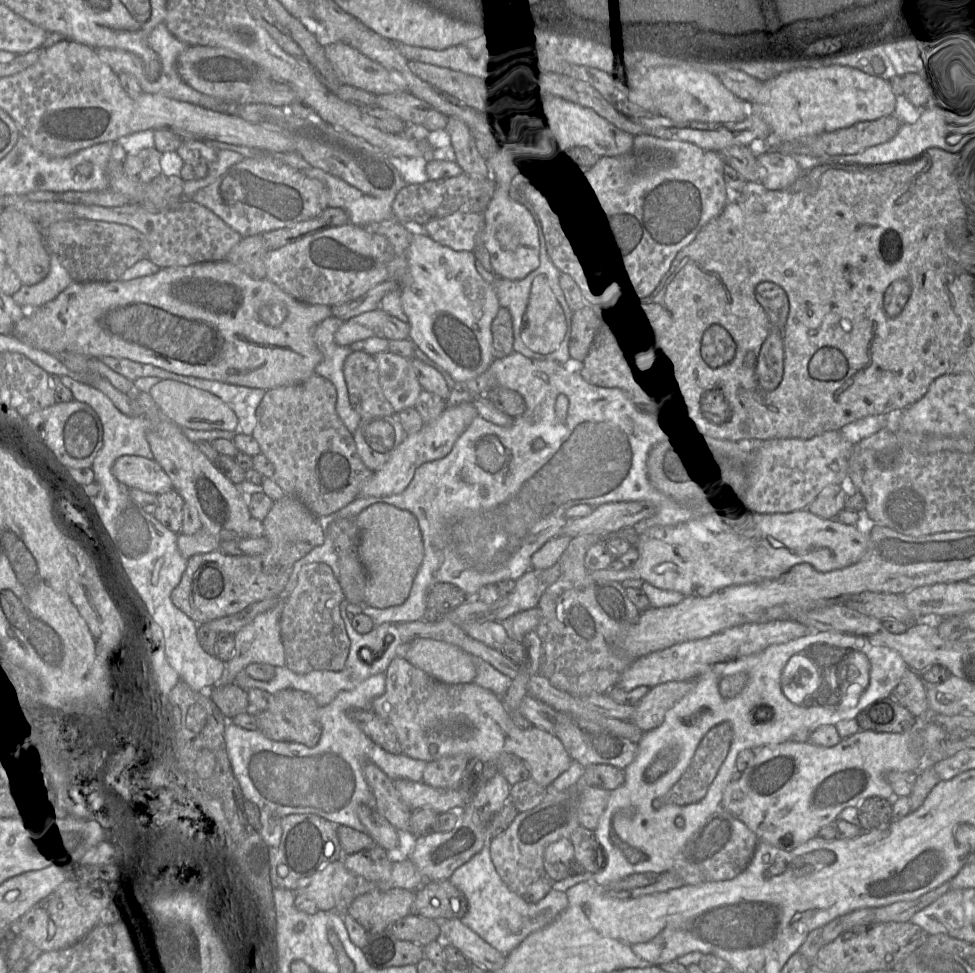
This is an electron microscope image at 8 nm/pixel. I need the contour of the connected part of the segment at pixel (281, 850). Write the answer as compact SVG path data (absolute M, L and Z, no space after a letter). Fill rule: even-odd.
M290 814L282 818L282 836L278 846L269 848L272 887L296 891L302 881L327 864L341 860L341 845L337 837L338 824L315 814Z

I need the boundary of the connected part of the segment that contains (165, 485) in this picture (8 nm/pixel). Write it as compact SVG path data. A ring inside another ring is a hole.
M123 455L115 460L111 472L129 489L138 489L156 495L173 489L170 477L154 459Z

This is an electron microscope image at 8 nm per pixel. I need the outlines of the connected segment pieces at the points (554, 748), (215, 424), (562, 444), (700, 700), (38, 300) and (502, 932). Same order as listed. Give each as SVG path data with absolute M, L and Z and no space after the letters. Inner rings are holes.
M404 657L395 658L393 662L390 664L387 671L385 672L385 675L386 675L385 692L381 696L373 700L370 710L373 711L377 716L386 720L391 726L393 726L402 749L402 754L412 759L421 760L428 763L444 757L466 756L468 758L479 758L484 761L493 762L496 759L496 757L498 757L500 754L511 753L518 756L527 763L530 770L530 777L538 785L546 789L548 788L548 786L551 785L551 783L556 778L558 778L563 772L565 772L570 767L570 764L573 761L572 758L567 753L560 739L554 733L547 732L535 726L528 729L522 729L518 727L514 723L513 719L509 716L508 712L506 711L502 698L496 696L490 690L485 689L474 682L465 684L448 684L441 682L433 678L432 676L428 675L423 670L413 666Z
M164 379L153 385L149 391L155 404L175 424L193 430L223 430L237 432L238 417L235 412L216 395L181 383Z
M514 351L503 358L495 359L480 376L465 383L454 384L457 403L472 401L496 387L505 387L519 393L526 404L525 412L514 418L513 423L507 427L493 424L478 415L460 435L448 455L426 462L416 469L413 479L403 492L381 497L357 497L335 513L319 517L325 541L294 564L279 599L286 600L291 595L297 585L299 572L310 563L327 564L339 578L338 557L328 527L340 518L356 518L364 509L376 503L387 503L407 510L417 518L423 538L424 559L410 594L403 604L385 609L364 607L363 613L373 620L375 626L422 620L427 610L427 592L439 582L450 583L461 589L469 601L476 597L482 586L495 585L503 580L518 580L531 569L533 554L547 541L560 534L568 521L565 512L573 506L588 504L597 507L607 503L630 501L652 503L656 513L633 526L638 539L641 533L651 527L674 526L711 513L710 508L691 509L679 506L655 489L648 477L647 458L656 446L690 442L687 439L713 437L674 431L656 424L642 413L622 390L599 387L586 382L576 365L571 368L556 361L530 359ZM487 436L497 437L505 448L505 462L500 470L494 473L481 468L476 456L478 444Z
M812 632L792 641L772 645L760 652L736 660L722 662L710 668L704 674L697 677L693 689L667 711L663 723L657 728L646 731L637 743L637 755L624 769L624 783L611 792L605 810L599 818L598 825L594 830L597 841L605 853L606 864L600 872L597 870L588 870L588 873L593 873L592 883L601 889L605 889L613 881L622 879L631 874L661 874L669 871L673 866L675 856L685 845L688 838L707 820L709 816L721 807L723 791L727 784L732 780L732 773L737 770L735 763L738 754L742 750L758 750L762 747L777 745L788 740L807 742L810 734L821 726L835 725L842 720L855 719L858 713L870 704L877 700L890 697L908 669L909 666L897 651L876 644L862 636L838 632Z
M50 254L50 270L48 275L33 285L22 285L12 295L13 300L26 310L37 308L54 298L73 283L67 270L54 254Z
M490 843L469 861L457 868L449 882L463 892L468 902L463 924L476 932L483 940L503 954L509 954L528 935L547 926L568 906L564 891L553 890L539 902L528 903L508 888L498 874L490 854Z

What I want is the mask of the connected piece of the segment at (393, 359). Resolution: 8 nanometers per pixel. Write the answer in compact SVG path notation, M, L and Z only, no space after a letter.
M386 351L374 355L378 366L379 383L386 399L396 413L415 407L423 390L410 359Z

